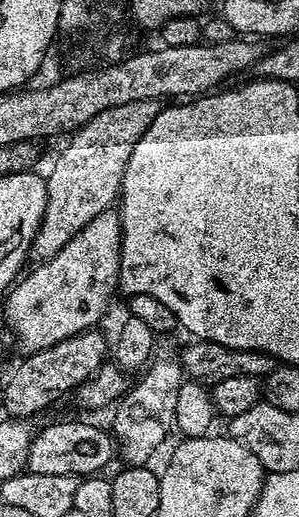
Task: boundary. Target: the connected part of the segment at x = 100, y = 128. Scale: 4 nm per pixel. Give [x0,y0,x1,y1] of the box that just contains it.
[32,98,159,260]

